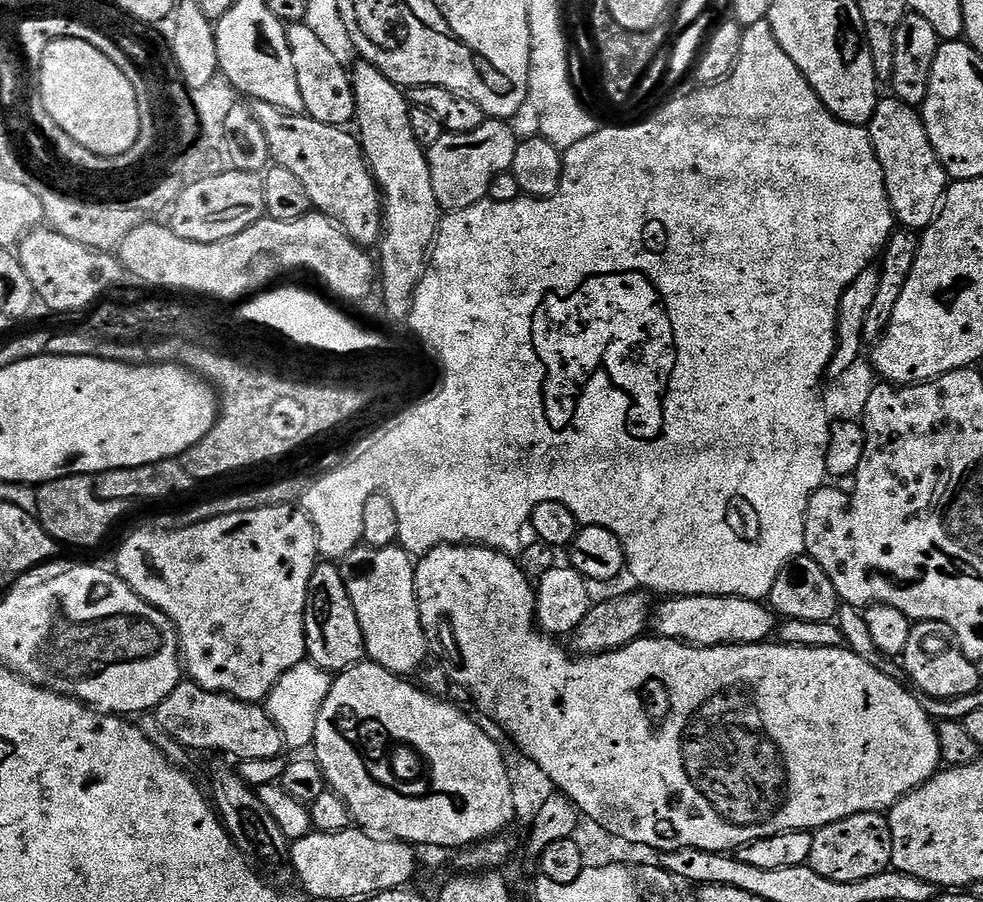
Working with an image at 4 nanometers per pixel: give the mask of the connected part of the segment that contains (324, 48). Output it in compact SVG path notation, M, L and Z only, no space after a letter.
M308 22L287 25L288 45L290 46L290 62L294 62L294 74L298 77L298 90L302 90L304 112L318 122L326 122L337 126L348 126L355 121L354 90L349 69L328 49L328 44L308 25Z

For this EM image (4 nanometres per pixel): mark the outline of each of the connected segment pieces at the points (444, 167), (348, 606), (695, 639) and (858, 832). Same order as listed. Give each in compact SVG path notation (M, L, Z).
M488 118L482 126L478 126L478 130L449 132L440 136L438 142L427 145L434 198L438 198L445 213L469 208L485 199L490 182L511 169L518 143L518 136L512 133L512 126L511 123Z
M317 563L314 574L310 574L310 586L304 611L304 629L306 630L307 659L329 674L345 672L347 668L353 668L354 665L365 659L362 626L358 626L358 614L354 614L354 606L350 602L350 594L348 593L348 584L342 578L340 569L335 563Z
M677 596L665 599L663 603L654 612L655 631L671 640L695 644L698 648L713 648L719 644L762 644L778 628L778 620L771 607L759 600L737 596Z
M863 812L815 829L807 865L822 878L830 878L834 882L860 882L862 878L889 871L893 850L887 815Z

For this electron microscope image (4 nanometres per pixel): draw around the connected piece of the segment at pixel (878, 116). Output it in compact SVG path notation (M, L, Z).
M887 99L877 103L866 127L882 166L886 194L895 223L908 230L923 230L935 222L950 177L940 165L940 159L926 134L923 115L898 99Z

